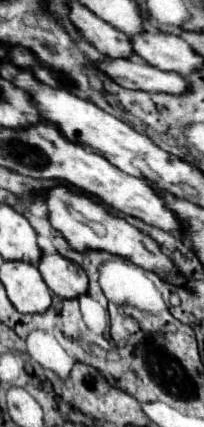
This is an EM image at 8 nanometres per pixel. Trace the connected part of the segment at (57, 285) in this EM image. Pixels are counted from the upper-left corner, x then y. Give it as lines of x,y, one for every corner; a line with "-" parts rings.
42,251
38,271
44,283
62,299
74,299
88,289
88,277
84,271
80,273
80,265
62,257
60,253

